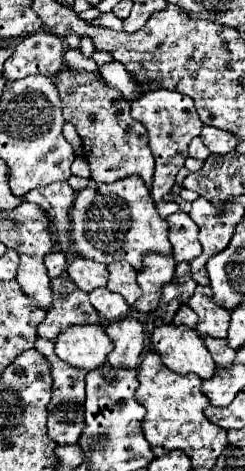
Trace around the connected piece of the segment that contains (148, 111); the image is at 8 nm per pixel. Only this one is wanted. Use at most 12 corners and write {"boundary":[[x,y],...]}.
{"boundary":[[148,92],[132,118],[156,160],[152,198],[168,194],[202,122],[190,96]]}

